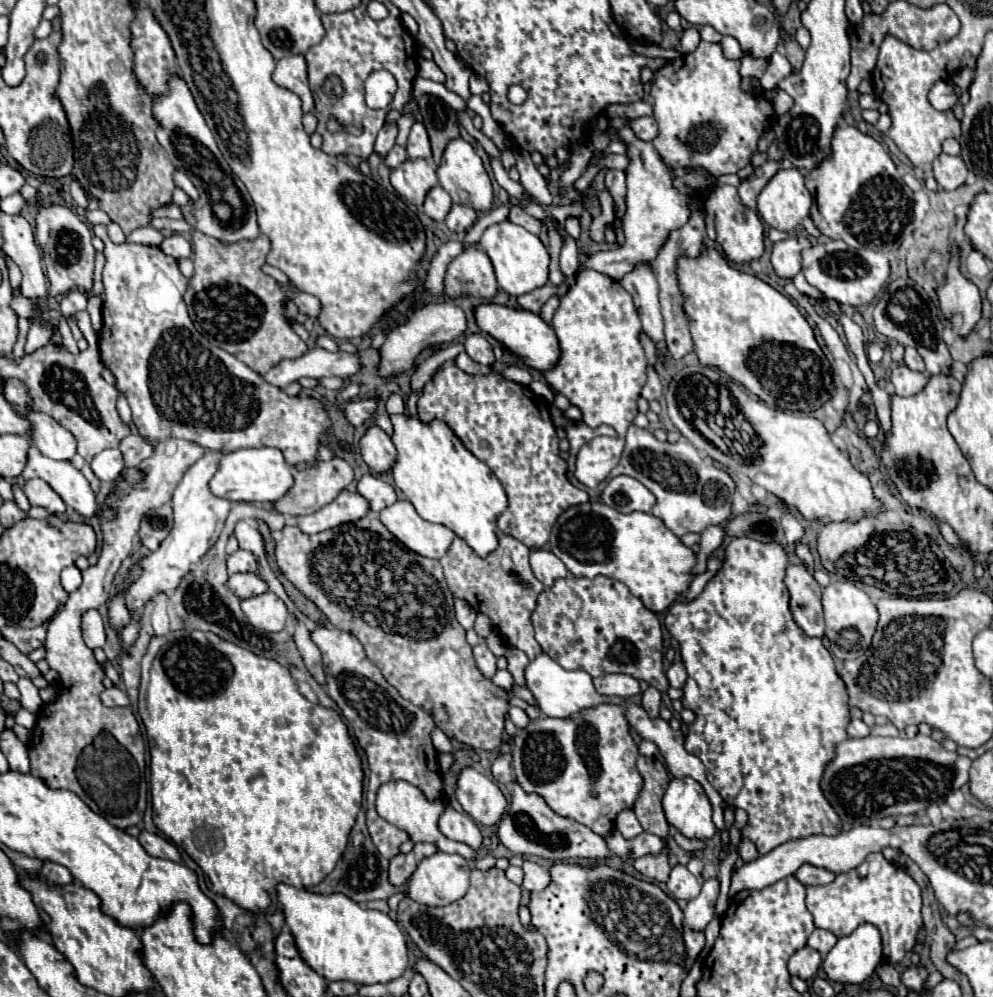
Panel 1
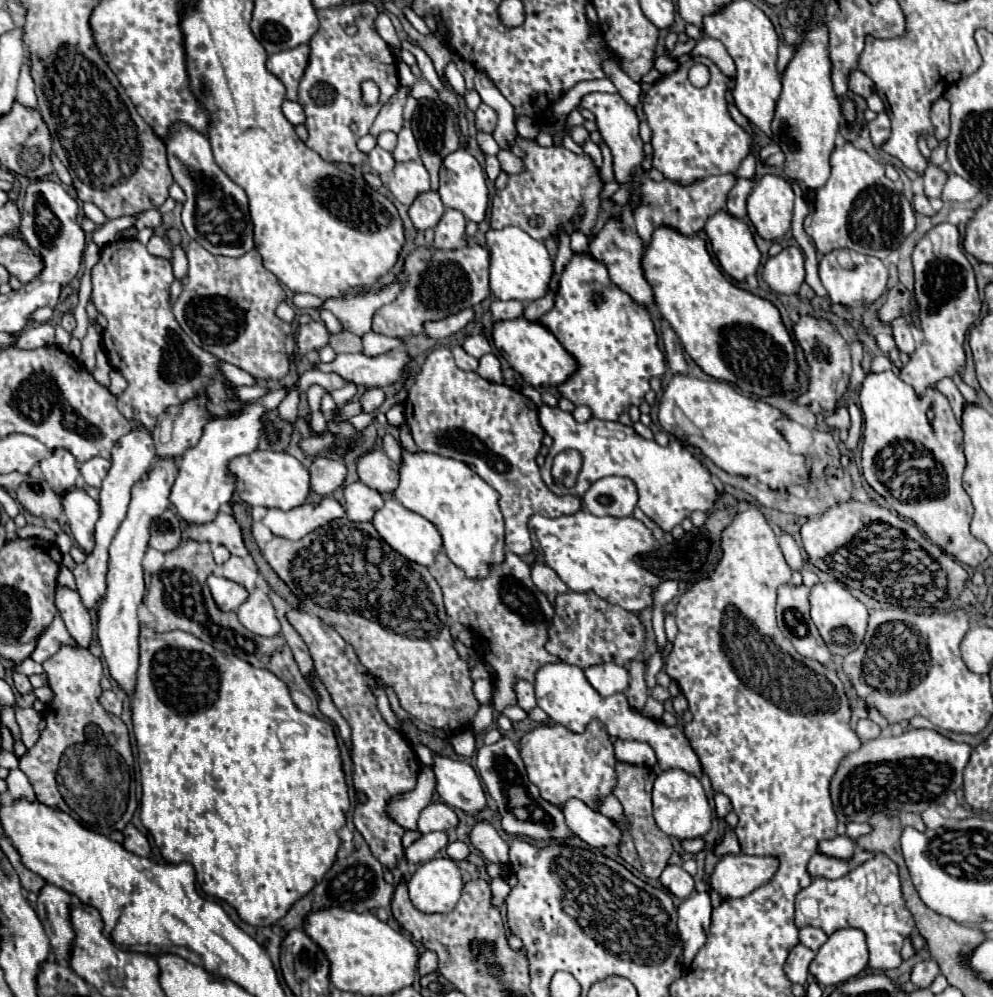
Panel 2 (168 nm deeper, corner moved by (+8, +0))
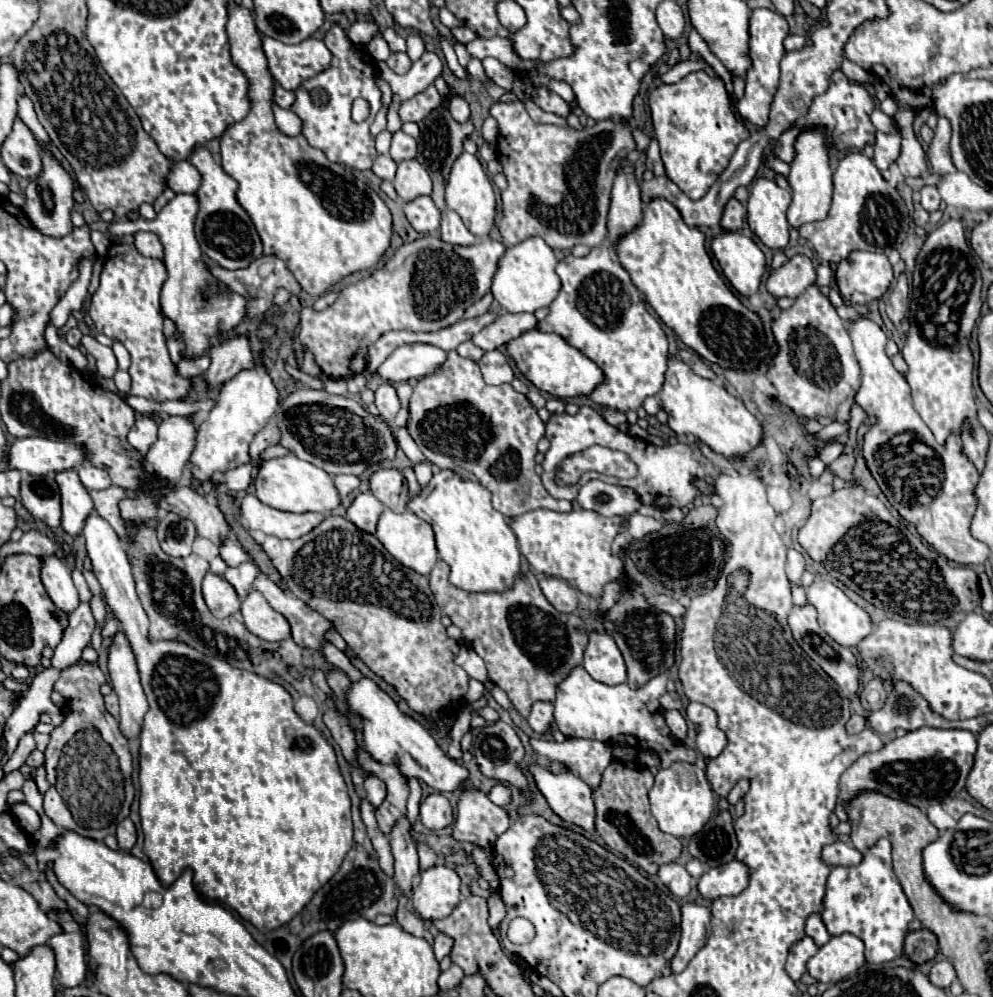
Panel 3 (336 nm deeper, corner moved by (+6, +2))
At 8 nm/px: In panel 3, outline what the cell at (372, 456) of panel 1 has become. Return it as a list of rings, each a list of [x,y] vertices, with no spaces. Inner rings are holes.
[[[381,468],[369,480],[371,492],[393,512],[403,512],[407,508],[409,492],[403,474],[395,468]]]

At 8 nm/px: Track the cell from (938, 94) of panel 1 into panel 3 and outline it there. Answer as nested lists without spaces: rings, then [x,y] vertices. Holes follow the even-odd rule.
[[[939,116],[937,128],[935,128],[935,138],[927,150],[929,166],[937,174],[949,174],[955,170],[955,166],[951,162],[951,154],[949,154],[949,136],[951,136],[951,124],[943,116]]]

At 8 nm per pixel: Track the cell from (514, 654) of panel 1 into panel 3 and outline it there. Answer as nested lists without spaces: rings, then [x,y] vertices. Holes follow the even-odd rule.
[[[537,702],[533,704],[527,722],[531,724],[531,728],[539,734],[547,734],[549,732],[549,724],[553,722],[553,704],[551,702]]]

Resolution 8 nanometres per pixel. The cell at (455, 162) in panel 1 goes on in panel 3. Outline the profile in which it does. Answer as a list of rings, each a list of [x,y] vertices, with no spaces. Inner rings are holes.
[[[463,152],[455,160],[447,186],[445,186],[445,202],[447,202],[447,208],[455,210],[461,216],[465,226],[475,236],[487,236],[487,232],[491,230],[491,226],[495,222],[495,192],[493,192],[493,186],[477,156]]]

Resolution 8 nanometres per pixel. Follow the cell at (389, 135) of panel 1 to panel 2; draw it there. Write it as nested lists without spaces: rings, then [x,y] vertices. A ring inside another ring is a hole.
[[[399,86],[399,90],[389,98],[389,102],[381,108],[379,116],[375,118],[375,122],[371,126],[373,136],[379,136],[385,130],[399,132],[403,128],[403,106],[405,106],[405,100],[409,94],[411,94],[411,88]]]

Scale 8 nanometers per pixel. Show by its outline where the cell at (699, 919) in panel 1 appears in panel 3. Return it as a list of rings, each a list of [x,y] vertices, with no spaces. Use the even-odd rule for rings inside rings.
[[[687,902],[681,906],[683,920],[681,920],[681,942],[679,950],[671,960],[671,970],[675,974],[683,972],[691,958],[705,946],[707,930],[711,922],[711,910],[697,902]]]

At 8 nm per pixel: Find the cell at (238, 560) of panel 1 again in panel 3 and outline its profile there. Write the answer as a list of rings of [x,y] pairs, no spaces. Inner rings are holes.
[[[247,560],[245,564],[227,568],[227,572],[223,574],[225,580],[237,590],[237,596],[241,600],[245,600],[245,596],[251,592],[253,588],[253,580],[259,576],[259,568],[253,564],[253,560]]]

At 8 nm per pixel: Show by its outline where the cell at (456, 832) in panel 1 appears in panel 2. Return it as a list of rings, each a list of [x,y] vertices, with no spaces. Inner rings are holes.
[[[431,802],[419,818],[419,832],[427,834],[427,832],[435,832],[435,830],[451,830],[457,826],[457,816],[453,812],[451,806],[443,804],[443,802]]]

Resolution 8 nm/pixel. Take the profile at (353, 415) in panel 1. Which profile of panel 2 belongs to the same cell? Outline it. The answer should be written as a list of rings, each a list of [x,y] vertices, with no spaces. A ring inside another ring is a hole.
[[[369,388],[363,396],[361,396],[361,404],[363,404],[363,412],[367,414],[375,414],[381,404],[385,402],[385,394],[381,388]]]

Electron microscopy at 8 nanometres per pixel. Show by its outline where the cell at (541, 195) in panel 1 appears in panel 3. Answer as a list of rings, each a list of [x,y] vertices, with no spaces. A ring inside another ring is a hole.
[[[471,58],[469,64],[467,64],[467,72],[469,72],[469,76],[471,76],[473,80],[479,80],[479,82],[485,82],[485,80],[487,80],[487,74],[485,74],[485,70],[483,70],[481,60]]]

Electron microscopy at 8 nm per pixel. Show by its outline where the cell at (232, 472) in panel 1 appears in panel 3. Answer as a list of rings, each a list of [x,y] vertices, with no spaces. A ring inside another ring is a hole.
[[[293,454],[283,456],[283,458],[271,458],[265,460],[259,466],[259,472],[253,480],[255,484],[255,496],[277,510],[285,510],[285,512],[321,512],[321,514],[329,514],[333,508],[339,506],[341,496],[333,486],[331,476],[317,468],[315,464],[309,464]]]

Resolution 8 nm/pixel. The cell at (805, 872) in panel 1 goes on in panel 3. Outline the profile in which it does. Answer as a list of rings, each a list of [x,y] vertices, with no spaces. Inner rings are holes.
[[[835,842],[823,848],[821,860],[831,868],[833,866],[857,866],[863,860],[863,856],[857,848],[851,848],[845,842]]]

